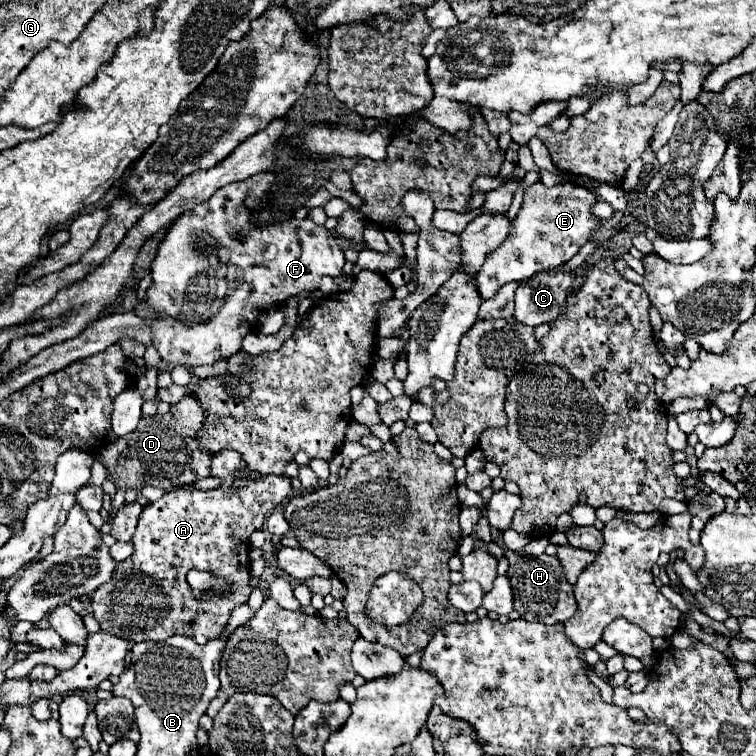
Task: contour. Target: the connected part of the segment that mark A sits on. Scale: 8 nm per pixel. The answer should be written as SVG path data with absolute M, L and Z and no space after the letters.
M222 450L212 456L212 476L222 480L222 486L216 490L172 490L164 494L160 500L146 506L140 514L132 544L134 552L130 558L118 562L112 580L102 584L92 594L92 614L98 620L100 628L112 632L112 636L124 638L128 642L162 642L174 634L182 634L192 638L196 644L206 644L210 638L216 638L226 626L226 620L216 620L214 606L194 604L194 594L186 582L188 570L206 570L216 574L216 578L224 578L230 584L232 594L248 596L250 588L250 572L248 572L248 552L250 552L250 534L260 530L272 510L288 496L292 496L290 478L286 476L262 476L260 480L246 480L234 476L238 466L246 466L238 452Z

